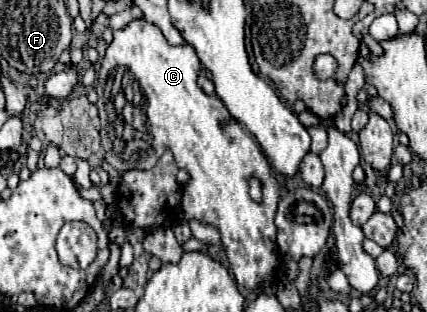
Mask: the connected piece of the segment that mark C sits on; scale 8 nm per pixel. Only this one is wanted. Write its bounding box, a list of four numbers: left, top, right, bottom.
[97,19,283,289]

